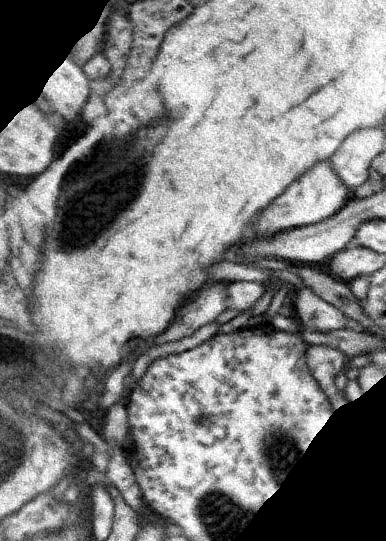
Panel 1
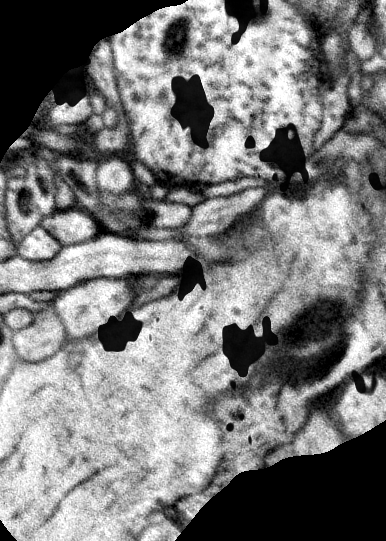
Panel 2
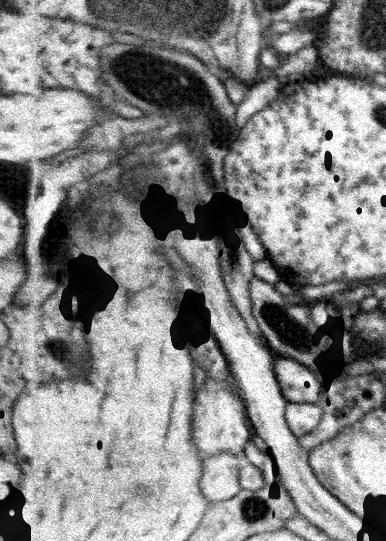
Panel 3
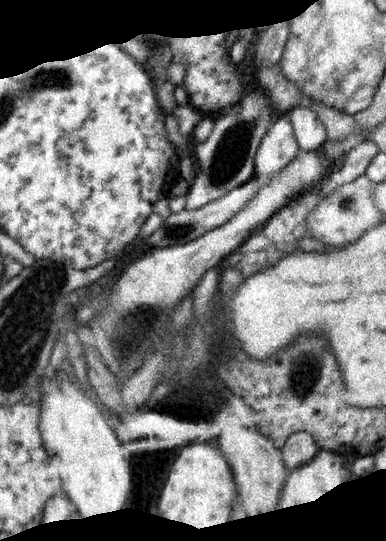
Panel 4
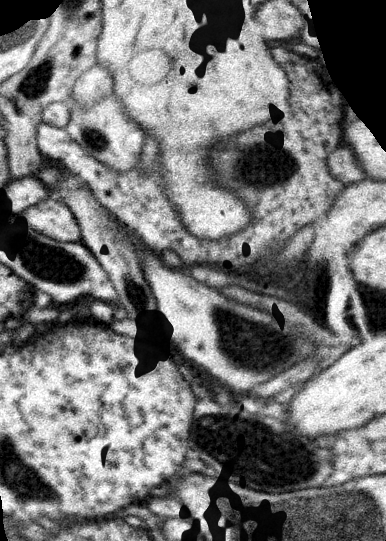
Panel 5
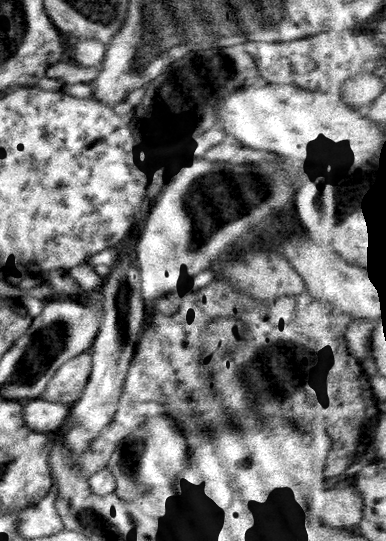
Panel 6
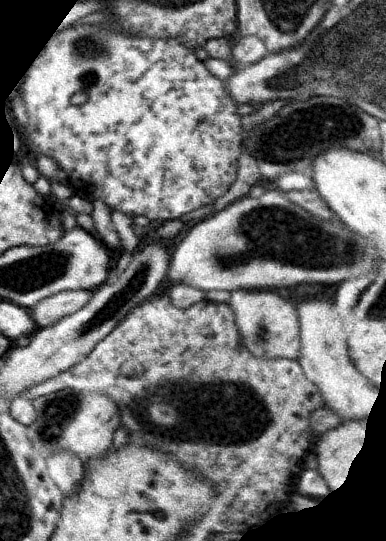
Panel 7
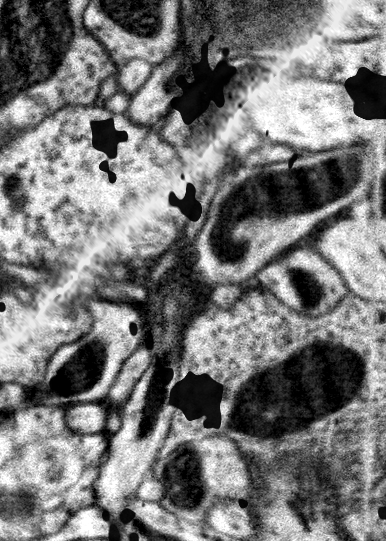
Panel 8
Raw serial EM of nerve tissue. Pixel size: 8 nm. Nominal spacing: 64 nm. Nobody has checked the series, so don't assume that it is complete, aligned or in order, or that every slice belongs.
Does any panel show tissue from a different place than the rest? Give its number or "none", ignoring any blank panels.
none

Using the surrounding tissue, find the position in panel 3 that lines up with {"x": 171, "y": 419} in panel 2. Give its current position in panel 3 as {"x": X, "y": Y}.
{"x": 86, "y": 402}

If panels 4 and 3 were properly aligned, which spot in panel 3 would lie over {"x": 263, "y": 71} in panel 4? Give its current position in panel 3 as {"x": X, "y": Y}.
{"x": 369, "y": 387}

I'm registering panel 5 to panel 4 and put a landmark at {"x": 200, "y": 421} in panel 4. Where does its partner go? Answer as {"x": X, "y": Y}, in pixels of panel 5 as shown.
{"x": 329, "y": 264}

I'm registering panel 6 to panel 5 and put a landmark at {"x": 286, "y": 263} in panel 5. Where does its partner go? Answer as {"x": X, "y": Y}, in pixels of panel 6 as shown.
{"x": 275, "y": 267}

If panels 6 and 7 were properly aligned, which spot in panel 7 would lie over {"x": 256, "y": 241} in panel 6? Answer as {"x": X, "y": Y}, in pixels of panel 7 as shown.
{"x": 286, "y": 292}

